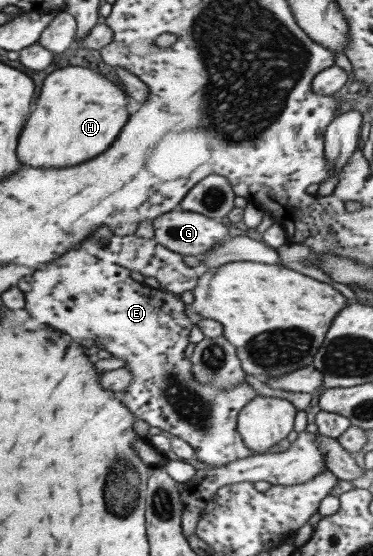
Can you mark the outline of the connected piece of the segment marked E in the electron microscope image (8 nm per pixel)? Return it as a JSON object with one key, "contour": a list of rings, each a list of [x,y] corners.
{"contour":[[[71,250],[57,257],[55,261],[51,261],[45,264],[42,272],[30,273],[25,275],[25,277],[20,277],[17,281],[16,287],[21,289],[24,297],[24,307],[25,311],[33,318],[39,320],[42,324],[49,326],[50,328],[58,329],[59,332],[66,333],[67,336],[74,338],[75,340],[91,339],[94,341],[95,345],[100,349],[105,349],[111,357],[119,358],[125,362],[123,369],[129,373],[132,377],[128,388],[125,391],[118,393],[119,399],[123,402],[123,405],[129,409],[129,411],[134,415],[134,419],[139,419],[145,421],[153,427],[158,427],[162,433],[171,434],[179,439],[182,439],[193,448],[194,457],[193,463],[196,466],[202,467],[221,467],[228,464],[230,461],[240,460],[241,458],[257,454],[244,446],[244,442],[241,441],[241,436],[236,430],[236,415],[240,412],[240,409],[244,407],[246,401],[252,400],[256,396],[254,389],[245,380],[242,383],[238,383],[233,387],[228,389],[215,389],[212,387],[211,382],[199,382],[194,379],[191,374],[191,362],[189,362],[189,357],[187,358],[183,353],[185,347],[189,341],[196,336],[195,327],[193,323],[188,320],[188,317],[184,312],[184,303],[181,299],[175,297],[175,295],[170,292],[161,292],[161,289],[155,290],[150,289],[147,285],[143,283],[137,283],[129,276],[129,270],[117,265],[111,265],[111,263],[99,263],[95,257],[85,253],[82,250]]]}

